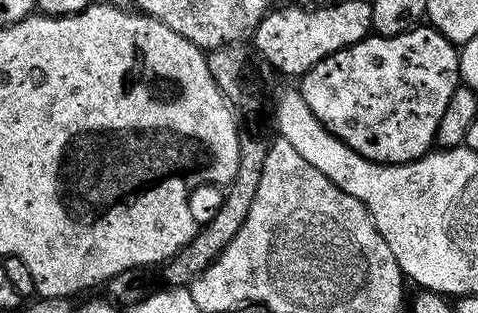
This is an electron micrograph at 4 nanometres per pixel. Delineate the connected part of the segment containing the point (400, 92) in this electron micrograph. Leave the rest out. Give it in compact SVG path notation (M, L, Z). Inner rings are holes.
M419 24L396 36L367 36L348 50L320 60L320 64L301 75L300 89L316 120L360 156L387 164L416 162L431 153L444 108L448 108L448 100L452 100L452 92L460 84L459 53L459 47L449 42L440 31L429 24Z

